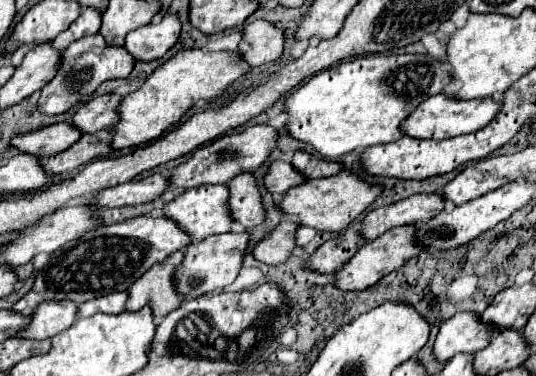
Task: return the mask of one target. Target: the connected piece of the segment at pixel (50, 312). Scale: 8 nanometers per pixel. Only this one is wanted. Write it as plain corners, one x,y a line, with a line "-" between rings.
45,301
39,303
31,315
29,325
17,335
19,339
51,339
77,319
77,305
73,301

